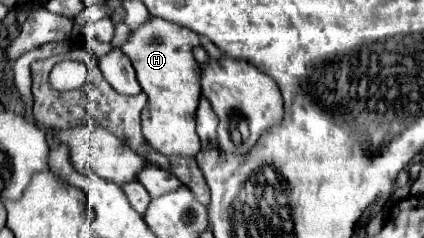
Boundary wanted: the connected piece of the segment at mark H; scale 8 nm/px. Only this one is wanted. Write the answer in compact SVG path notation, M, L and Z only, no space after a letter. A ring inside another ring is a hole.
M150 16L148 24L144 24L144 28L136 30L130 40L122 46L122 50L130 56L136 74L138 74L138 82L142 86L142 90L148 96L148 104L142 110L142 134L148 140L148 144L158 150L164 156L196 156L200 152L200 138L196 134L196 110L198 110L198 102L200 102L200 70L198 64L192 56L192 48L198 46L198 34L176 26L172 22L166 22L162 18Z

